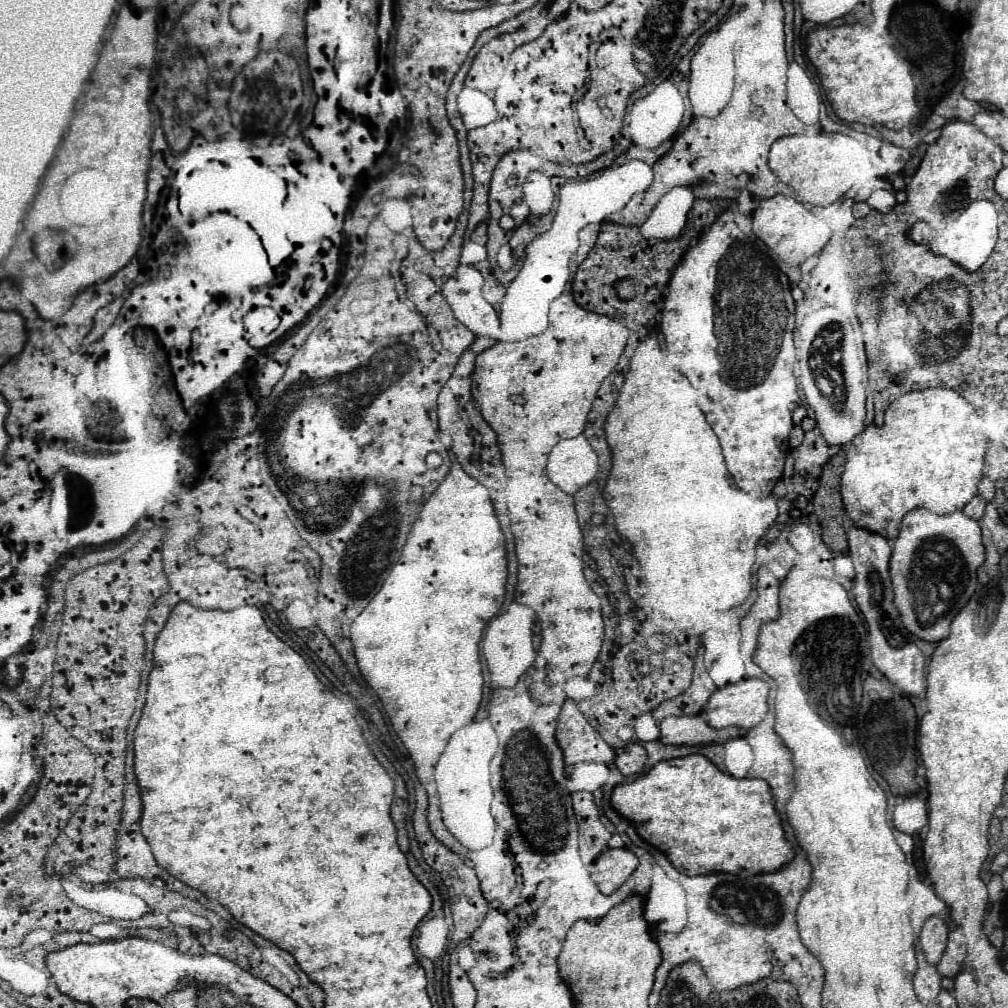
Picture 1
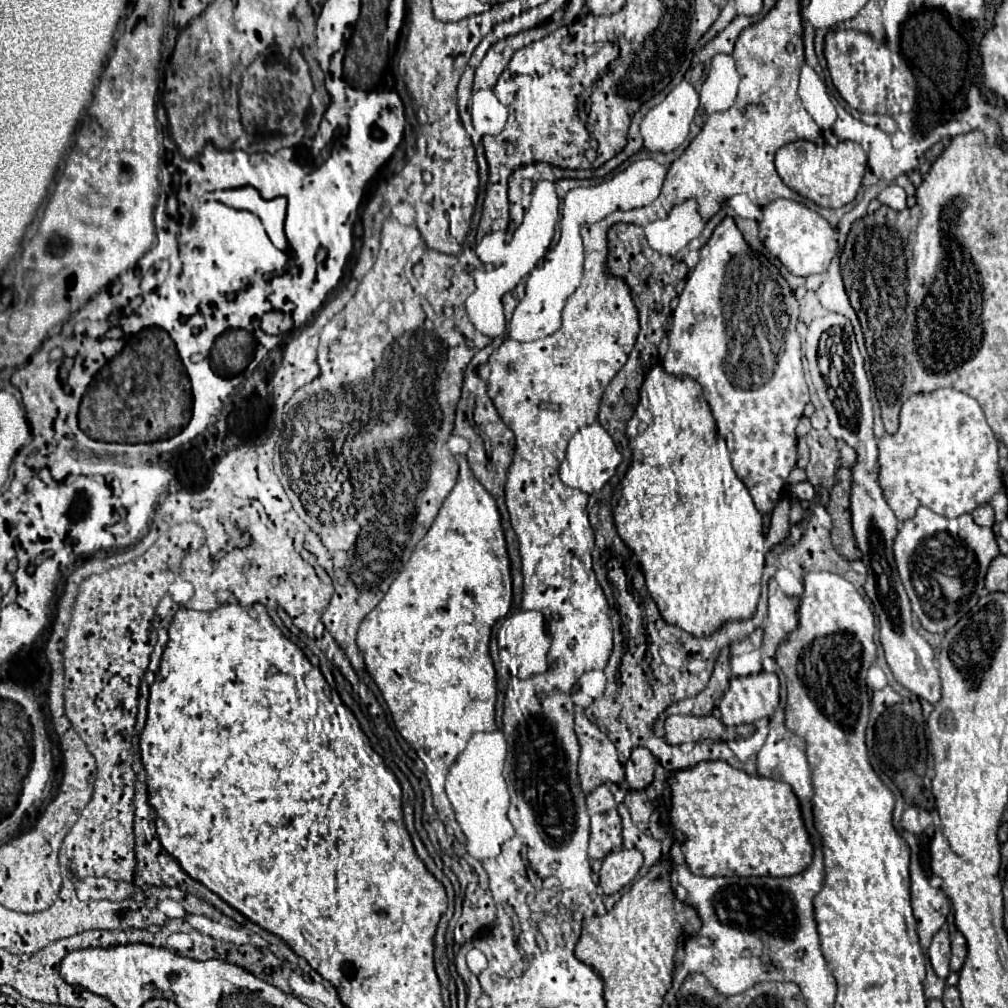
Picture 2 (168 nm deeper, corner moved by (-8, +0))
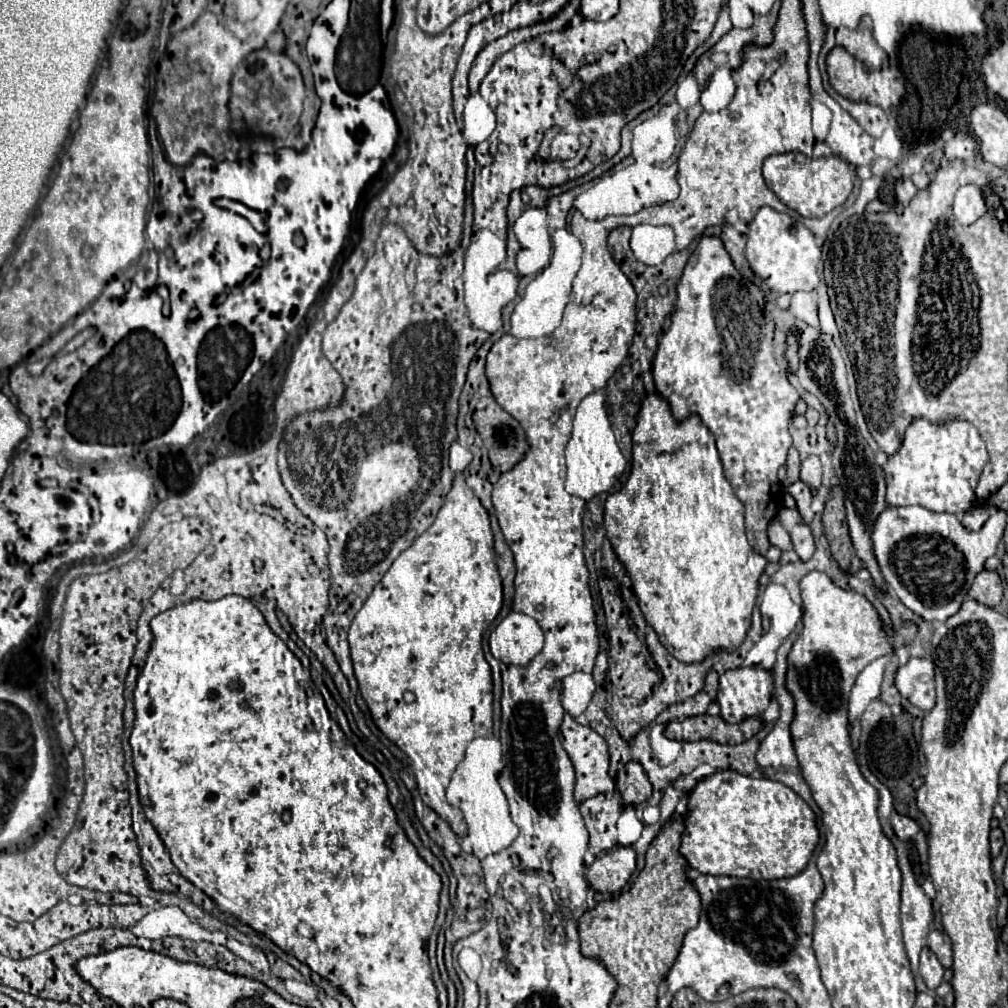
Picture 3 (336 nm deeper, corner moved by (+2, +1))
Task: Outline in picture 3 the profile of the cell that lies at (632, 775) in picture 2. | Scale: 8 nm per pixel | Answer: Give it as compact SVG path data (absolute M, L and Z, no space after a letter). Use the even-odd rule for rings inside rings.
M629 762L623 770L617 772L615 784L623 796L625 804L641 804L651 796L651 782L647 780L647 774L643 772L641 764Z

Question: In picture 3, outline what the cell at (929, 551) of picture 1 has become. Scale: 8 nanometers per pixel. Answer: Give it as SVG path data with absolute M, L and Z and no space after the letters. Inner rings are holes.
M923 506L885 508L873 528L873 550L881 574L909 610L925 622L943 622L961 608L973 578L983 570L985 560L995 554L1003 538L1005 518L1003 510L995 510L979 532L969 532L955 514L937 514Z

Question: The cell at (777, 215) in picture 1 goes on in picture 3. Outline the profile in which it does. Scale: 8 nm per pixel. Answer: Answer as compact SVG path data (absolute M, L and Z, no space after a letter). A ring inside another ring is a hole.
M763 206L755 218L749 222L747 232L747 250L745 256L753 272L765 280L765 284L775 294L793 294L797 290L813 290L819 284L817 262L821 258L821 248L815 242L815 234L797 218L775 212L769 206Z

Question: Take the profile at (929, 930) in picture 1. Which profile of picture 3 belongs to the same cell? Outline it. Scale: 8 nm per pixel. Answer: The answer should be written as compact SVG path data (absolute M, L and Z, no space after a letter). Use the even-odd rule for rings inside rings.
M927 946L921 952L919 972L921 972L921 976L923 976L923 980L925 980L925 984L927 984L929 990L935 990L943 982L943 966L939 964L937 956Z

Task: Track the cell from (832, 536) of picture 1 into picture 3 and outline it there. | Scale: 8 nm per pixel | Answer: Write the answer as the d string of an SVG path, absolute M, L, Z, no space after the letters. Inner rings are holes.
M835 486L831 490L829 500L825 502L823 510L823 532L829 540L829 548L837 564L853 574L861 568L861 560L855 556L849 530L847 530L847 520L845 520L845 506L843 506L843 490Z

